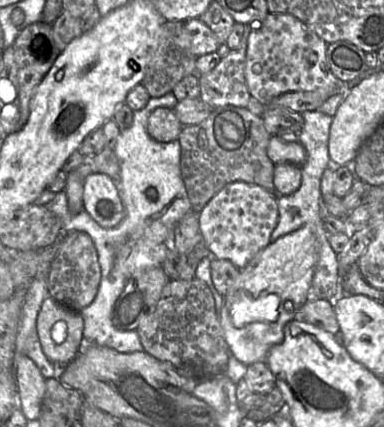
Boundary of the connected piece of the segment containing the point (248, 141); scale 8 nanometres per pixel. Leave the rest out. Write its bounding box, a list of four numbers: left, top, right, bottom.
[177,104,278,212]

